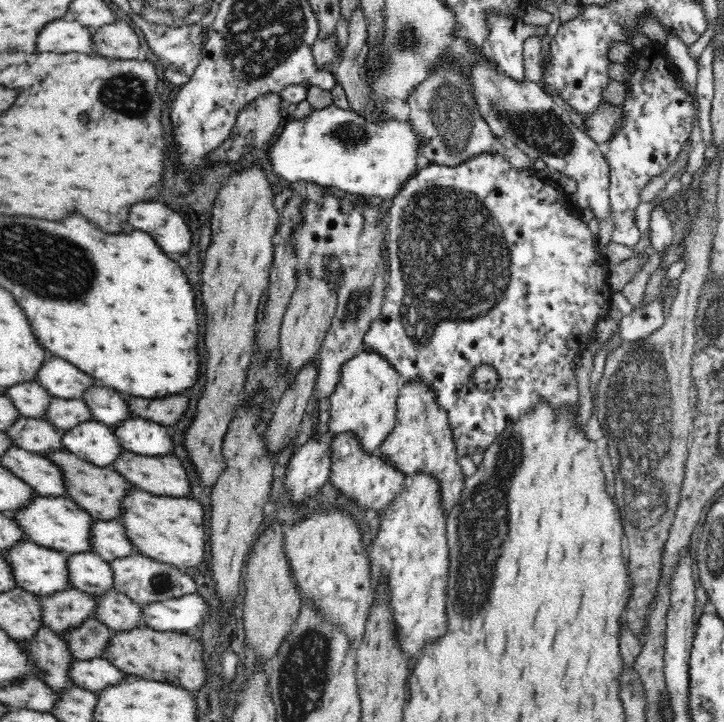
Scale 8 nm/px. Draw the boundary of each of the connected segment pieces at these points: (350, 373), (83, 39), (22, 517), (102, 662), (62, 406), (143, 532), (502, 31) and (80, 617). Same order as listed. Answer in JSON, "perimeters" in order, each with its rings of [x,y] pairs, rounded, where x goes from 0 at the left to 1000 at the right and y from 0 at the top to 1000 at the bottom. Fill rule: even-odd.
{"perimeters":[[[[499,483],[471,507],[471,519],[463,542],[454,548],[453,597],[463,602],[489,598],[500,622],[522,626],[522,619],[547,590],[548,551],[559,526],[525,490]]],[[[75,28],[64,33],[52,50],[52,69],[55,72],[110,72],[119,76],[131,75],[127,47],[119,36],[91,28]]],[[[50,684],[47,693],[39,701],[11,712],[14,712],[17,719],[22,719],[22,724],[33,733],[39,748],[46,752],[88,765],[90,767],[127,765],[127,752],[124,752],[127,713],[105,698],[97,687],[86,690],[84,687],[58,687]]],[[[127,911],[127,914],[99,914],[94,928],[94,938],[102,950],[135,960],[149,950],[157,950],[174,939],[174,931],[160,925],[146,911]]],[[[72,548],[64,571],[64,582],[83,598],[91,598],[128,580],[122,561],[113,553],[91,554]]],[[[185,675],[169,693],[166,723],[189,766],[217,778],[246,785],[271,787],[285,767],[282,701],[265,688],[215,687]]],[[[685,12],[674,15],[671,28],[675,46],[671,65],[682,86],[707,109],[722,112],[725,97],[722,90],[722,58],[729,51],[746,51],[756,47],[754,36],[731,35],[710,28],[702,18],[688,21]]],[[[102,812],[69,825],[50,827],[58,838],[58,864],[69,868],[80,880],[110,867],[122,856],[131,856],[130,850],[135,845],[133,830]]]]}

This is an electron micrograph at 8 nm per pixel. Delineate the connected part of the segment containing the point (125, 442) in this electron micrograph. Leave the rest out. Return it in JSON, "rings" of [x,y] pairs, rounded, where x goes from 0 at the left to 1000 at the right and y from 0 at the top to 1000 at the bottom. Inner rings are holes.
{"rings":[[[181,575],[177,583],[166,584],[166,589],[155,591],[155,596],[163,611],[166,611],[169,620],[184,626],[184,629],[193,632],[232,632],[238,629],[239,605],[232,600],[232,593],[221,587]]]}

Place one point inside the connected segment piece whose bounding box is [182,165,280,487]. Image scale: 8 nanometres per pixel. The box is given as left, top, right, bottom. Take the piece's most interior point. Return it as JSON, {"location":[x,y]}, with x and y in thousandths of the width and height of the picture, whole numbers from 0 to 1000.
{"location":[326,373]}

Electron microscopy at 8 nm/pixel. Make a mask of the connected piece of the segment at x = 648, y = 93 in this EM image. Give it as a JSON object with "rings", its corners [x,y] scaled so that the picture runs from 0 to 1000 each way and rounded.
{"rings":[[[899,60],[888,69],[878,69],[878,75],[869,80],[865,89],[870,98],[866,115],[862,115],[867,126],[866,139],[859,144],[859,175],[848,183],[845,194],[834,201],[834,217],[843,229],[843,255],[841,276],[844,277],[844,299],[848,306],[848,319],[844,335],[874,342],[884,330],[884,320],[877,309],[876,292],[885,281],[884,267],[887,260],[902,247],[914,238],[920,238],[923,231],[936,219],[939,208],[948,194],[952,194],[959,170],[964,170],[963,155],[965,154],[965,139],[963,134],[964,150],[959,148],[956,136],[948,129],[942,119],[942,112],[920,76],[920,68],[907,60]]]}

